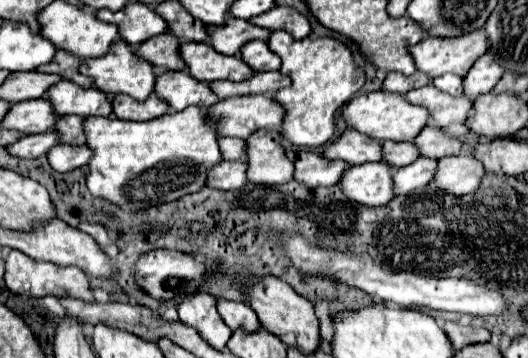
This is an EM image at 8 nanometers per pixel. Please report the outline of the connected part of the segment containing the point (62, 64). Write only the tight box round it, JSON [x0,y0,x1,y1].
[36,52,92,88]

